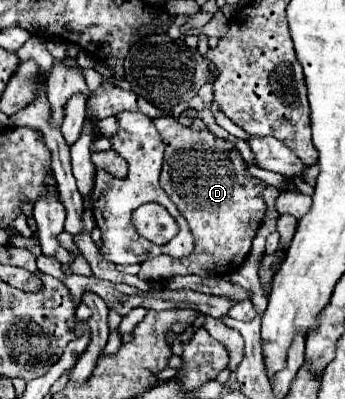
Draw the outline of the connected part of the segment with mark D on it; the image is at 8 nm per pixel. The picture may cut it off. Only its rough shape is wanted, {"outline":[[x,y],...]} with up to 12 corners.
{"outline":[[153,122],[161,186],[195,250],[141,280],[209,278],[245,262],[267,210],[231,142]]}

